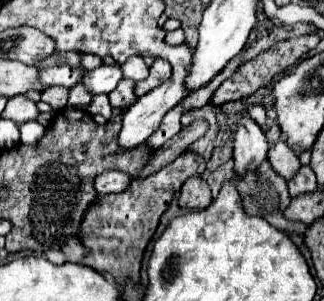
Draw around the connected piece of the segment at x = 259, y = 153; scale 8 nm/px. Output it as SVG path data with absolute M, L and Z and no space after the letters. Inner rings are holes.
M242 116L236 122L234 132L234 172L236 178L242 176L248 166L260 166L266 160L268 144L262 128L248 116Z

